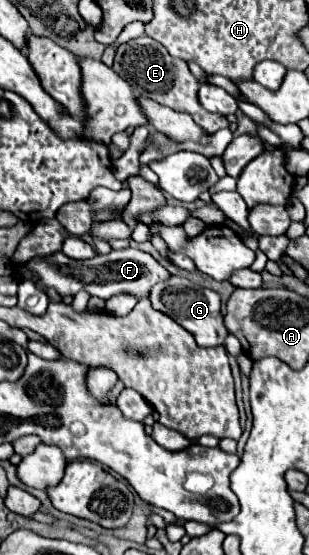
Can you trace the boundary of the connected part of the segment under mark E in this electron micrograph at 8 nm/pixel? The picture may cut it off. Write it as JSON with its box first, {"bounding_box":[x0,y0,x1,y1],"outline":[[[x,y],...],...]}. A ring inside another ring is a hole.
{"bounding_box":[113,36,229,134],"outline":[[[141,36],[141,38],[135,38],[123,46],[117,48],[115,52],[115,64],[113,64],[113,70],[129,82],[129,86],[133,88],[135,94],[143,94],[163,106],[169,106],[173,110],[183,110],[183,112],[189,112],[193,116],[193,120],[197,122],[197,126],[203,128],[203,132],[209,132],[209,134],[215,134],[217,130],[221,128],[229,128],[229,120],[227,116],[223,114],[213,114],[213,112],[207,112],[199,100],[197,100],[197,88],[199,88],[199,82],[197,78],[189,72],[187,68],[187,62],[185,60],[177,60],[177,58],[171,58],[169,52],[157,44],[153,38],[149,36]]]}

